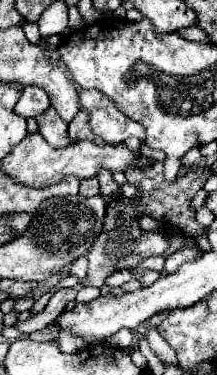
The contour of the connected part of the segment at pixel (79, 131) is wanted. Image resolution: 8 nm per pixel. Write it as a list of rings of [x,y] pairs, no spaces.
[[[80,111],[68,125],[68,137],[72,143],[76,141],[82,141],[82,139],[90,139],[94,141],[96,145],[104,145],[104,141],[100,141],[100,137],[92,135],[92,131],[88,129],[88,115],[84,111]]]

